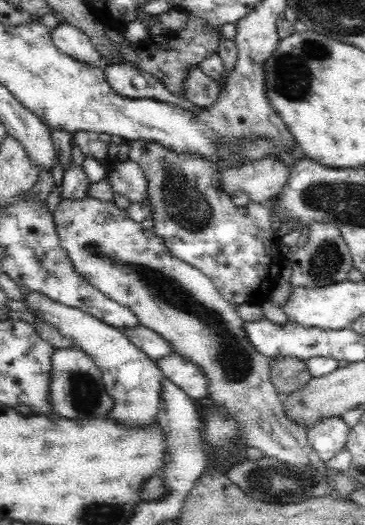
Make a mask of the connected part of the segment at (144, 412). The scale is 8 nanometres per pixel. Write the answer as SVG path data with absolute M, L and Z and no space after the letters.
M21 288L21 293L25 311L29 311L39 321L55 327L61 336L71 342L71 346L86 352L94 360L101 371L105 392L113 400L107 418L115 420L121 427L149 427L149 424L157 423L165 376L152 358L135 347L117 328L101 323L101 320L79 308L65 306L41 292Z

